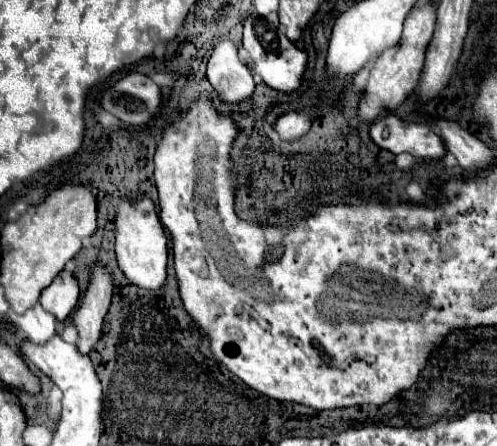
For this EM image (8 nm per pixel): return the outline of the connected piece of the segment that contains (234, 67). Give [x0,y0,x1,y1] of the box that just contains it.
[207,41,255,103]

